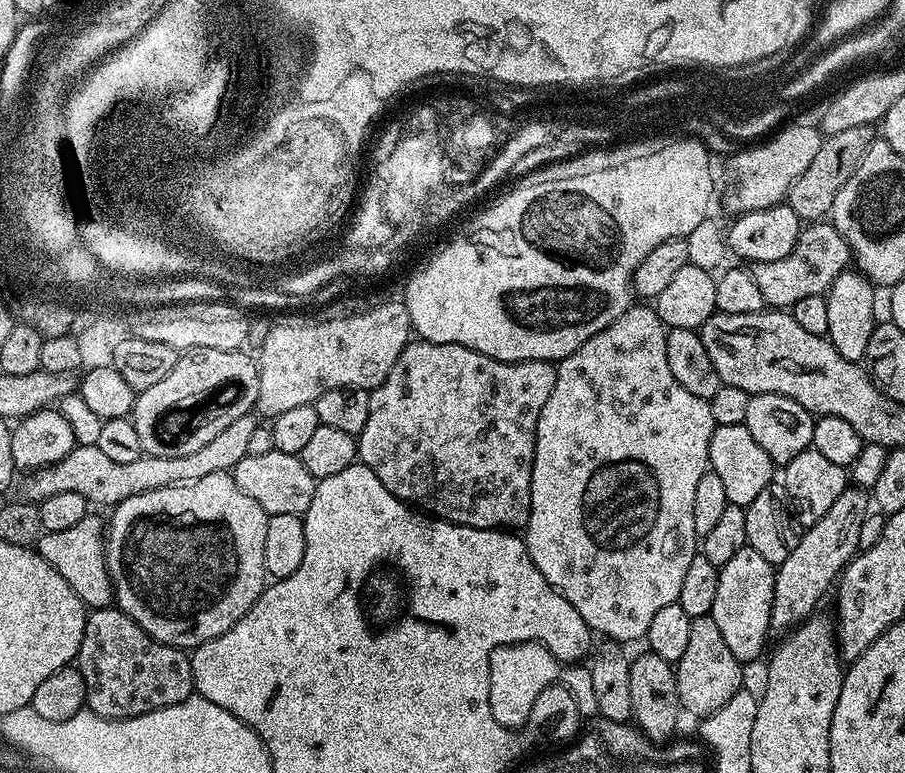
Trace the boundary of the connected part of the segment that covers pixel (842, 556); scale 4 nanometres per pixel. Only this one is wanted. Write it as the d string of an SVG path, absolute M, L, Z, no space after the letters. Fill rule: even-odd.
M850 486L838 494L834 506L818 518L818 522L807 525L799 533L790 558L776 568L774 602L772 603L772 628L791 630L817 611L816 606L824 595L829 595L834 581L852 561L858 551L858 534L862 522L870 511L870 496L865 489ZM829 587L829 588L828 588Z

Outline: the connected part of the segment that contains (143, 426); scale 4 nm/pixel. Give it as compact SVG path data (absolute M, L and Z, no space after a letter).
M213 348L185 351L162 382L139 393L130 419L134 430L138 430L138 439L142 441L145 453L149 456L161 456L164 452L164 444L156 444L156 436L152 436L152 420L156 420L156 412L164 412L168 404L188 404L188 400L196 400L200 392L208 392L208 388L212 388L212 384L220 384L220 380L240 380L240 384L244 384L244 392L258 392L260 370L257 361L253 357L251 360L247 354L249 355L244 350L231 352Z

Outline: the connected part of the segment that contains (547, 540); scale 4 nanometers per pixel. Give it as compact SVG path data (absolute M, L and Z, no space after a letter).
M640 302L626 310L622 318L610 322L606 330L594 334L574 354L556 364L556 381L554 390L550 390L550 398L546 398L546 406L542 406L542 414L538 414L536 427L536 449L534 450L534 466L530 482L530 510L528 523L522 532L524 545L528 547L534 566L550 582L550 586L582 614L585 629L593 633L608 636L609 641L625 642L624 640L643 641L650 630L650 622L658 610L677 603L682 590L682 581L690 562L698 554L698 537L694 530L694 493L702 474L710 471L708 451L710 438L716 429L714 414L710 414L707 400L690 394L674 378L670 370L670 362L666 362L666 338L668 329L658 318L655 307Z

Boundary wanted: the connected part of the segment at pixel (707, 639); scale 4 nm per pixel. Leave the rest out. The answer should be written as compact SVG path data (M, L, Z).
M712 615L692 617L690 638L682 658L675 661L676 693L680 699L681 709L695 718L703 718L722 710L734 694L741 691L744 680L742 661L730 654L718 625Z

